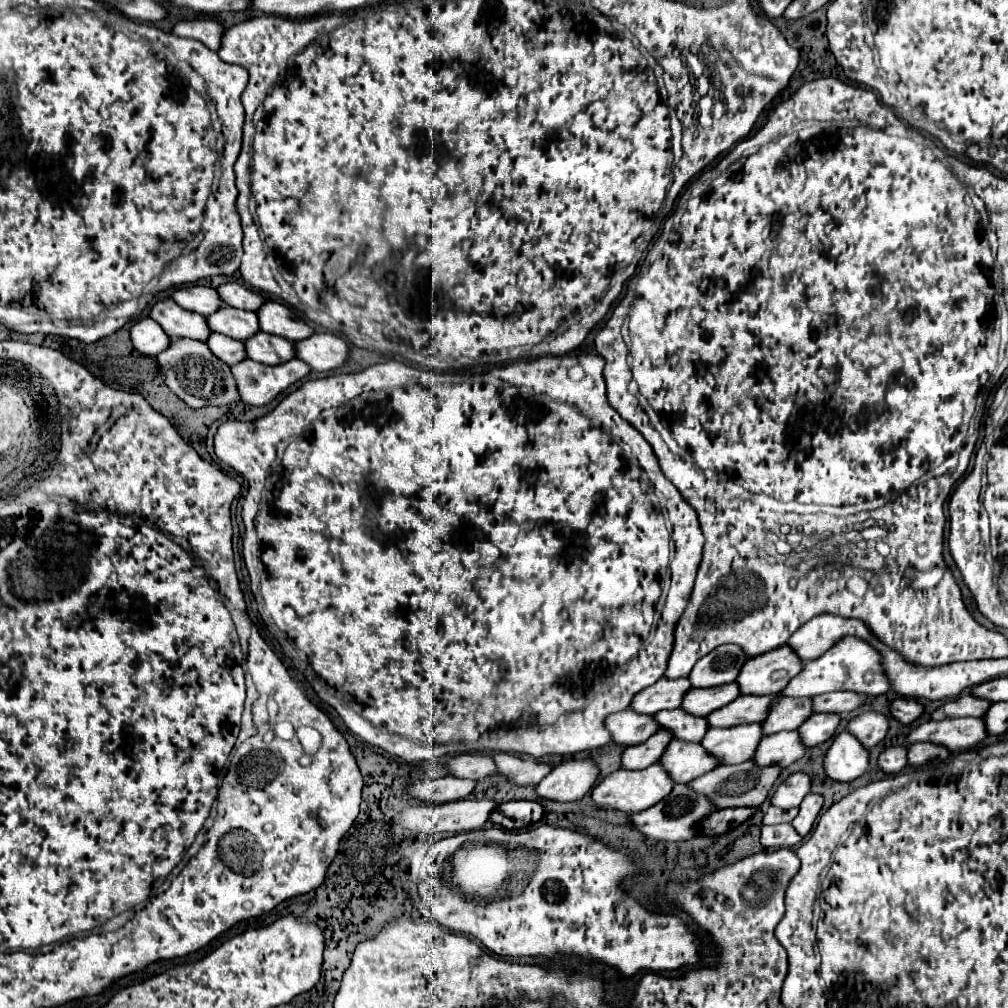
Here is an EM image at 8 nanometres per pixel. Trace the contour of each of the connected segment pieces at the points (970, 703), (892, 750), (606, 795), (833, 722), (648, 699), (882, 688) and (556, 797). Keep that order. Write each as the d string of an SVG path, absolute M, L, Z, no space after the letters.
M962 693L960 697L946 701L944 705L940 705L930 717L932 719L950 719L950 717L980 717L984 715L988 709L988 701L976 699L970 693Z
M888 747L880 753L878 765L886 775L896 775L900 773L908 761L906 761L906 747Z
M654 763L640 771L618 769L618 771L610 773L608 777L604 777L592 789L592 801L600 807L610 807L610 809L616 809L622 813L638 813L638 811L644 811L644 809L656 805L658 801L662 801L672 791L672 787L674 787L674 783L668 777L668 773L662 769L660 763Z
M812 713L812 717L808 717L808 721L804 721L804 725L800 725L796 731L800 733L800 741L804 741L806 747L814 747L830 739L838 723L840 717L834 713Z
M660 679L656 685L650 685L648 689L642 689L632 699L632 705L628 709L642 713L642 715L654 715L662 709L678 709L684 693L690 689L688 679Z
M844 637L838 641L832 649L828 649L822 657L808 661L800 675L792 677L792 681L782 689L782 697L814 697L820 693L832 693L832 691L854 691L864 693L868 697L882 695L890 689L888 679L882 673L880 667L880 655L874 647L868 643L856 639L856 637Z
M590 759L566 761L556 765L538 785L536 795L550 801L578 801L592 787L598 777L598 769Z

